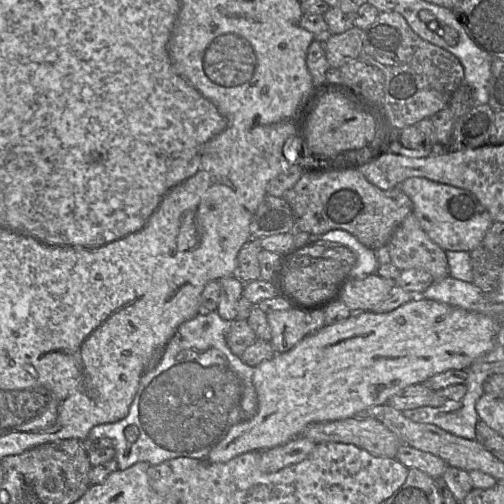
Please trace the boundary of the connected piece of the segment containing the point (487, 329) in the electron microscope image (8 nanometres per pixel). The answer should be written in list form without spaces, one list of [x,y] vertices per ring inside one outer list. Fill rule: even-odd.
[[[422,295],[387,313],[353,312],[348,319],[326,325],[291,350],[275,354],[256,366],[253,375],[258,397],[256,414],[232,426],[206,459],[223,463],[248,452],[266,451],[300,436],[309,424],[355,417],[362,410],[385,404],[408,386],[421,384],[448,370],[465,370],[493,349],[498,329],[498,321],[491,316],[424,299]]]

